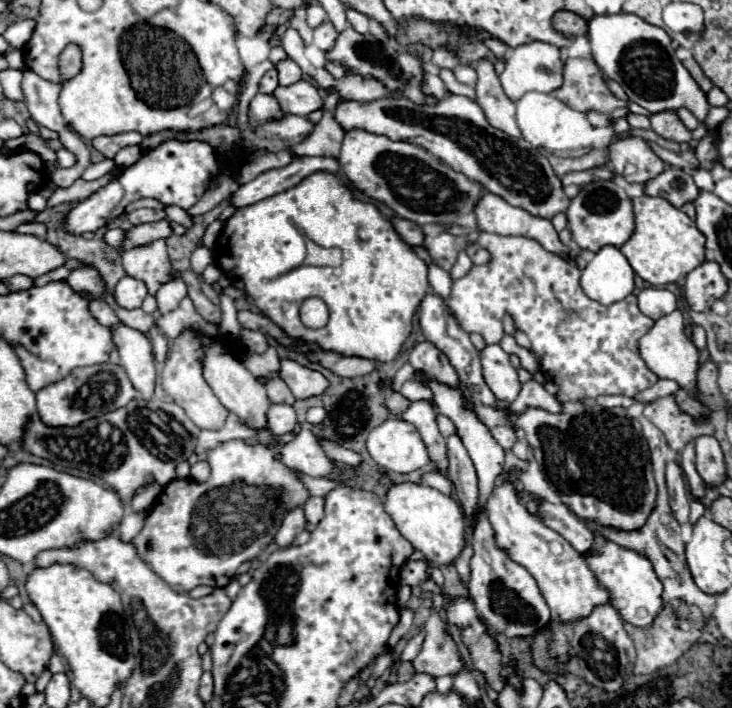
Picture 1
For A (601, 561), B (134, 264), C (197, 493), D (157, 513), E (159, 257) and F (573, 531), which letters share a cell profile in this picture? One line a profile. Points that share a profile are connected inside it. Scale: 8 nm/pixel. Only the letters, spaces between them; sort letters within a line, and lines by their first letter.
A
B E
C D
F

